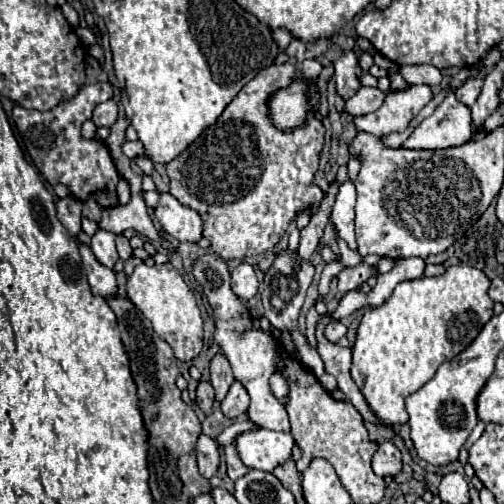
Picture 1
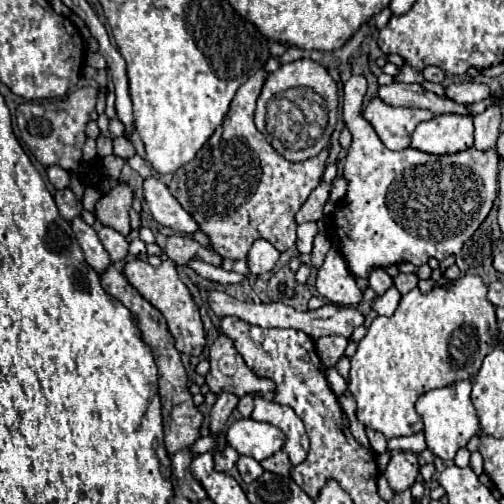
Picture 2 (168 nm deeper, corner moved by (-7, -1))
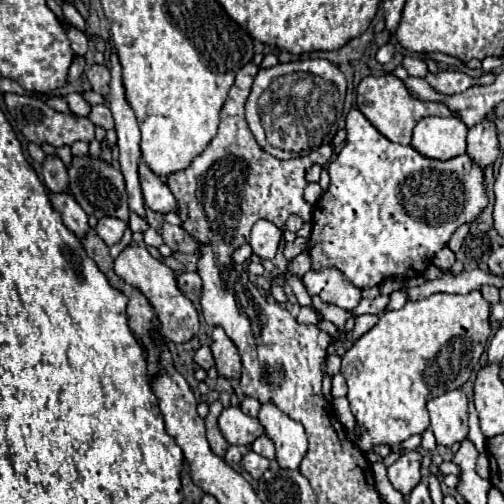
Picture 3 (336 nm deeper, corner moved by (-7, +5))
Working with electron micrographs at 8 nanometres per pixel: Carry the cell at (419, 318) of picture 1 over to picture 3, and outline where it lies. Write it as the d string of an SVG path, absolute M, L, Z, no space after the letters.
M480 291L468 295L434 293L420 301L408 301L400 311L384 311L380 321L342 355L340 373L348 383L346 399L350 401L356 421L362 425L356 447L360 451L370 451L374 445L396 445L416 433L424 433L430 425L426 403L432 397L440 397L440 393L460 389L470 379L488 339L490 305Z

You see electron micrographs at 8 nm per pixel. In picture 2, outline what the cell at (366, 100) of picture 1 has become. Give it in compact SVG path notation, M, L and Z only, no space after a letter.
M392 83L392 85L382 85L378 87L378 97L396 107L422 107L430 109L434 115L442 113L468 113L464 105L458 105L450 99L440 99L438 95L422 89L420 85L406 85L406 83Z

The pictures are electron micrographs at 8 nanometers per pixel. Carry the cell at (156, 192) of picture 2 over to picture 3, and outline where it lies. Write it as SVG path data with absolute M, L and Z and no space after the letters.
M146 163L138 165L138 173L140 173L140 185L144 189L144 203L158 213L168 213L168 211L176 211L176 199L172 195L172 191L168 189L168 185L150 171L150 167Z

